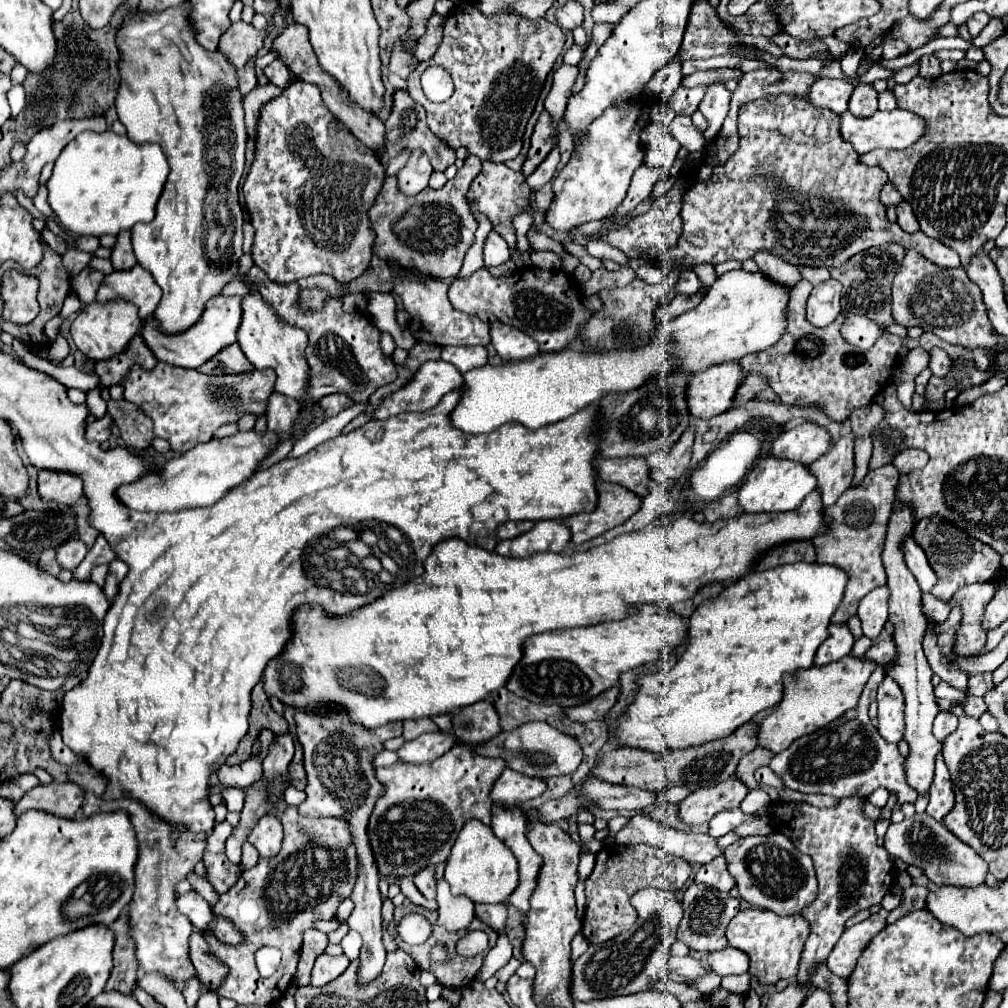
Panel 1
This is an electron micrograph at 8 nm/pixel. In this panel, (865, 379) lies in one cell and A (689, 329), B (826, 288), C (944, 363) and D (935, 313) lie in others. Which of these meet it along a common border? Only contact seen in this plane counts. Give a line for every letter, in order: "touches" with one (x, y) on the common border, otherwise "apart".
A: touches (783, 332)
B: touches (809, 320)
C: touches (944, 351)
D: touches (955, 344)

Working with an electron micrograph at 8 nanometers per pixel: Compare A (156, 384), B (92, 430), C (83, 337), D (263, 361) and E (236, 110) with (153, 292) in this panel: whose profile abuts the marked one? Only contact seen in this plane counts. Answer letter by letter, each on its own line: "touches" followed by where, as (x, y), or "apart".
A: apart
B: apart
C: touches (125, 301)
D: apart
E: touches (155, 283)

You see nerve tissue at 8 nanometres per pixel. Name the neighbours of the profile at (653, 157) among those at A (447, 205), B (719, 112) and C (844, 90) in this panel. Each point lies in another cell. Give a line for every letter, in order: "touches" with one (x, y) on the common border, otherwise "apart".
A: apart
B: apart
C: apart

